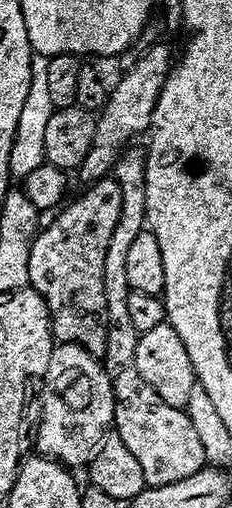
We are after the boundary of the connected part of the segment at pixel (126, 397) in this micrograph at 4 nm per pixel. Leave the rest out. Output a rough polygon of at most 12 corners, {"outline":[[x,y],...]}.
{"outline":[[126,148],[34,237],[54,342],[103,358],[146,486],[206,468],[184,409],[135,367],[127,254],[147,229]]}

